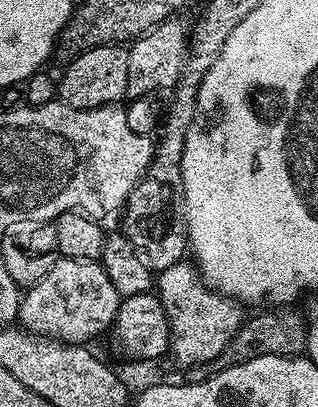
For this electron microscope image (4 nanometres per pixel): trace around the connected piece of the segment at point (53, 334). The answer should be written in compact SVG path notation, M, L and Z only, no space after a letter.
M58 257L47 276L24 291L19 322L24 329L41 337L85 344L88 338L97 338L112 327L121 300L100 261Z

